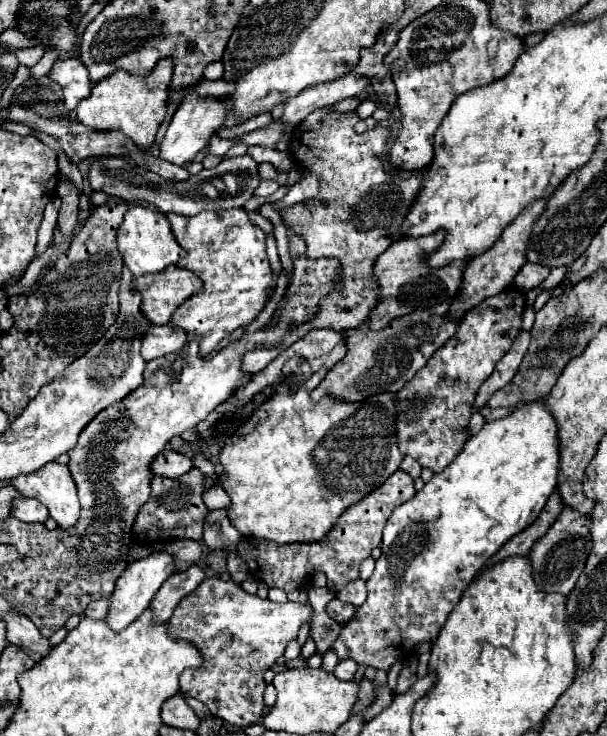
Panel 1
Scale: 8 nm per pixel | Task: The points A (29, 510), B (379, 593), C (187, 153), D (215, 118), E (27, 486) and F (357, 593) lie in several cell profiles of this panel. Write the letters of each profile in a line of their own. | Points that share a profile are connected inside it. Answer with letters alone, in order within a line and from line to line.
A
B
C D
E
F

